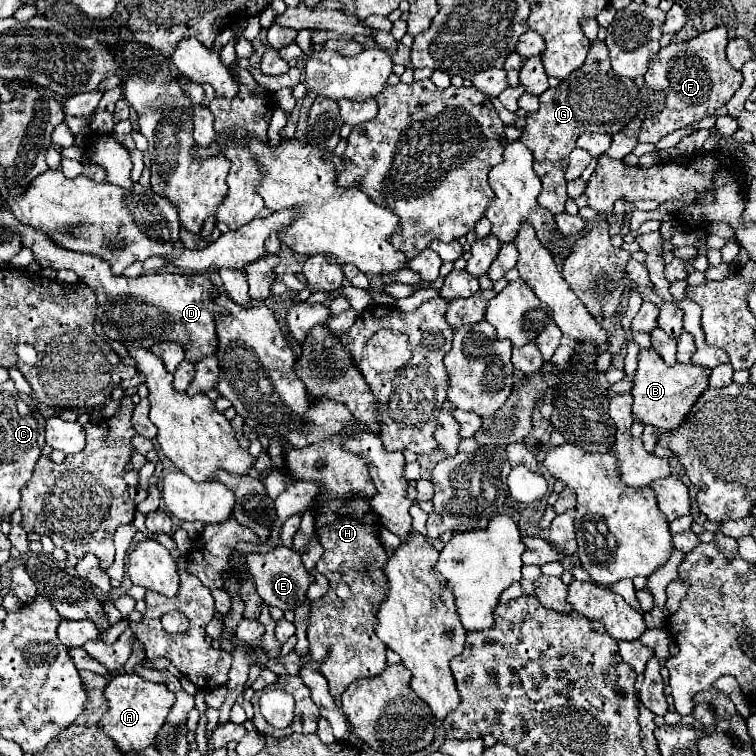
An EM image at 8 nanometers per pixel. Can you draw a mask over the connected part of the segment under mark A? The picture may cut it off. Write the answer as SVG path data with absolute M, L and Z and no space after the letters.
M122 673L122 675L114 675L110 679L110 683L104 689L104 695L108 693L108 711L106 715L100 719L100 727L102 731L114 739L114 743L118 745L118 749L122 753L128 751L142 751L148 745L154 743L156 733L160 731L160 727L166 721L166 715L170 713L172 705L174 705L174 695L166 689L164 683L152 683L146 681L138 675L130 675L130 673Z

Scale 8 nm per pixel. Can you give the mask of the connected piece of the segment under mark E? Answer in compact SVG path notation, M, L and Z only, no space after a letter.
M276 545L268 553L250 553L246 557L246 565L248 565L250 579L254 581L262 601L266 601L270 607L280 607L282 611L300 605L304 601L308 585L314 581L314 577L304 569L300 553L296 553L286 545Z

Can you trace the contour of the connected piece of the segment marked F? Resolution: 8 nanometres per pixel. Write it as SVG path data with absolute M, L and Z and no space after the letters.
M720 25L720 27L714 27L712 31L700 33L698 37L694 37L690 41L670 43L668 47L660 49L660 53L648 65L648 71L644 75L646 83L640 89L638 101L636 101L638 115L642 119L642 129L640 129L640 135L638 135L638 139L642 143L658 143L668 133L674 133L676 129L682 129L688 123L698 123L702 117L712 115L718 107L722 107L730 101L730 97L736 93L736 89L742 83L742 71L734 69L728 63L726 53L724 53L726 43L728 43L726 29Z

